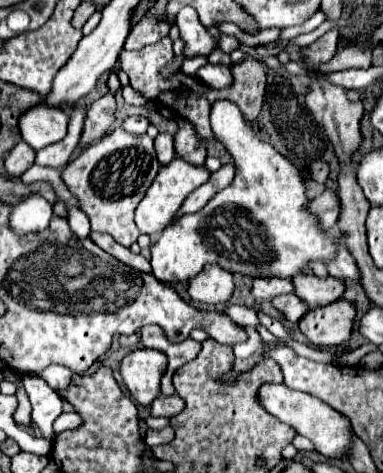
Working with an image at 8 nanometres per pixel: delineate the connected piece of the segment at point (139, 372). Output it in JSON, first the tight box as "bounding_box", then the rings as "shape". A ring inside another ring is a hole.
{"bounding_box":[122,349,166,405],"shape":[[[138,349],[122,359],[122,379],[138,405],[150,405],[160,395],[160,381],[166,373],[166,355],[156,349]]]}

